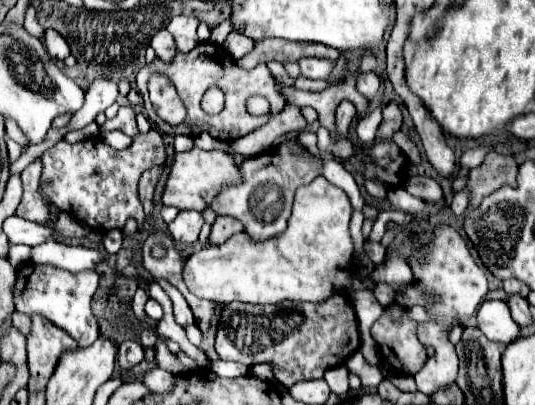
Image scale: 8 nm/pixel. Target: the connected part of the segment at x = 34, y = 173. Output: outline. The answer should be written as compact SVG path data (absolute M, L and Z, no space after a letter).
M36 158L20 176L24 186L24 196L16 214L40 224L50 224L52 212L50 204L40 194L40 176L42 176L42 160Z

